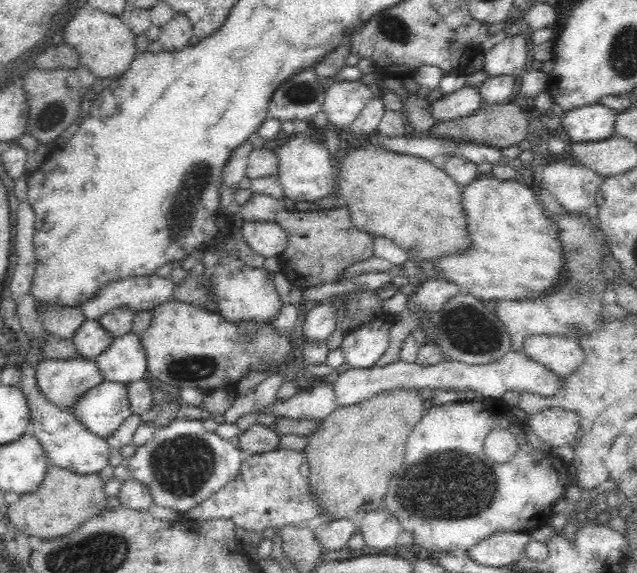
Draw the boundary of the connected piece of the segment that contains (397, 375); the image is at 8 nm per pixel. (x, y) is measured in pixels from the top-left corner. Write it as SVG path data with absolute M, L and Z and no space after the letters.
M508 351L504 357L492 363L468 365L460 360L444 360L432 366L421 366L415 361L408 363L400 359L391 361L386 365L372 366L369 368L346 367L336 371L329 378L334 392L334 404L337 407L352 406L362 403L378 393L391 389L444 389L454 391L474 390L484 398L502 398L506 391L520 393L537 393L541 396L551 396L557 389L564 387L564 378L554 370L534 361L526 356L523 351Z

